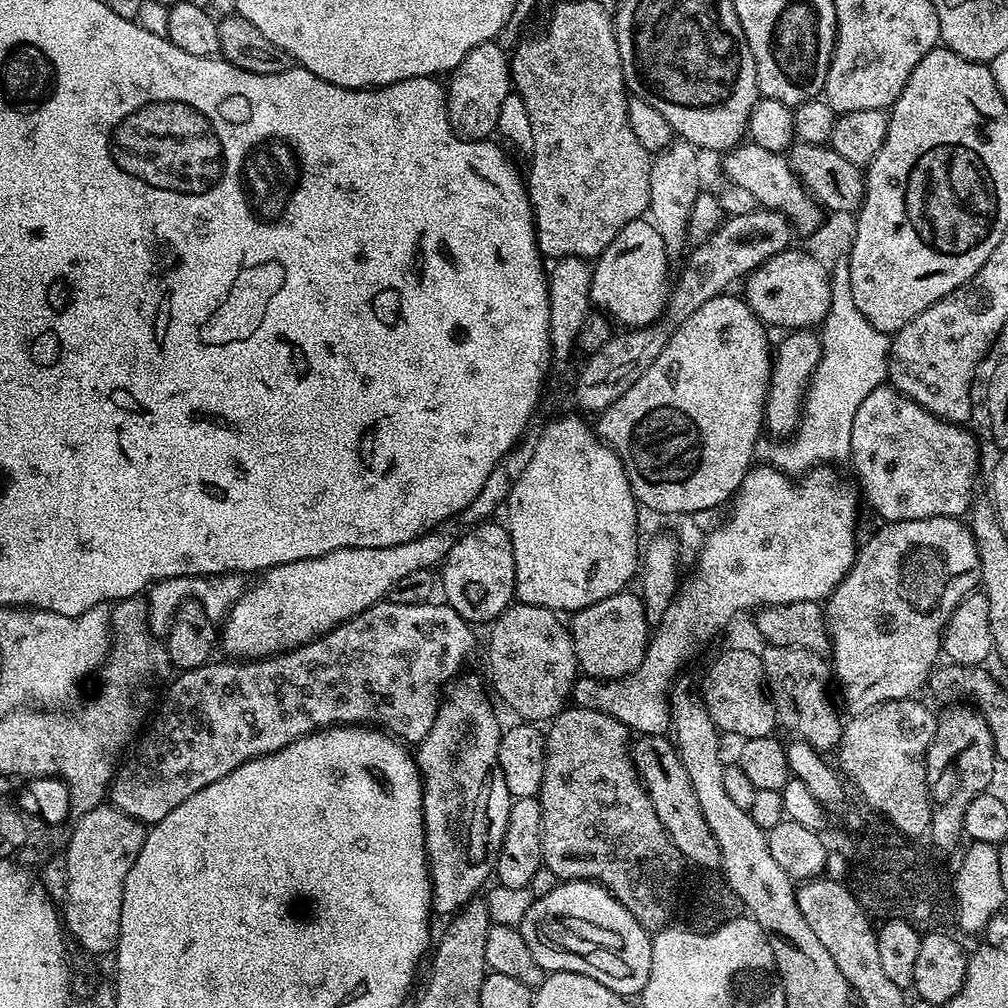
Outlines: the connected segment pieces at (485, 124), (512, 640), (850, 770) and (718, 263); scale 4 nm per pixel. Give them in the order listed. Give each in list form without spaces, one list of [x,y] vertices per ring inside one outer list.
[[[488,41],[475,47],[449,75],[445,91],[447,120],[460,140],[485,140],[497,131],[500,107],[512,92],[510,58],[498,45],[497,41]]]
[[[513,603],[491,625],[492,637],[488,640],[488,676],[492,679],[491,691],[500,695],[500,700],[512,712],[517,712],[524,722],[551,721],[553,716],[563,712],[569,703],[572,688],[578,679],[578,665],[574,654],[572,633],[560,621],[557,613],[549,608],[533,604]]]
[[[916,698],[891,700],[885,704],[879,704],[878,707],[872,708],[869,712],[862,712],[853,715],[851,717],[852,721],[849,719],[847,723],[845,723],[844,733],[842,734],[842,738],[840,739],[840,743],[838,745],[838,753],[840,752],[840,764],[838,763],[839,771],[843,773],[845,777],[848,775],[849,778],[852,779],[853,786],[860,791],[861,798],[869,804],[873,813],[881,812],[882,814],[887,814],[887,816],[892,816],[892,818],[896,820],[896,823],[900,824],[900,827],[898,828],[900,833],[909,838],[917,838],[916,836],[923,837],[925,833],[928,832],[926,827],[924,827],[924,824],[927,823],[927,817],[932,813],[932,809],[934,807],[932,797],[928,794],[928,779],[926,778],[926,766],[924,763],[926,762],[926,754],[928,753],[930,742],[936,733],[936,722],[938,716],[935,711],[932,713],[926,705],[919,704],[918,701],[919,699]]]
[[[757,207],[750,214],[732,214],[720,225],[718,231],[706,242],[695,245],[687,253],[688,261],[680,272],[680,288],[673,287],[666,305],[670,322],[676,325],[686,322],[702,302],[725,295],[732,283],[743,281],[749,272],[774,258],[779,252],[789,251],[788,244],[794,237],[792,221],[773,208]]]

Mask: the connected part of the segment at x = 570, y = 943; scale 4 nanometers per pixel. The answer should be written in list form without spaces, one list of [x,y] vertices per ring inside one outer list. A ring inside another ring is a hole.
[[[565,880],[545,896],[537,896],[519,924],[538,966],[549,972],[586,974],[625,998],[639,997],[652,969],[652,936],[595,880]]]

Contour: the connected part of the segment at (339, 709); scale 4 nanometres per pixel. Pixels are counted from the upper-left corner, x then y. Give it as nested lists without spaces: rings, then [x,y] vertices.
[[[385,598],[379,604],[362,610],[362,614],[342,622],[336,628],[331,628],[326,635],[320,636],[316,640],[311,640],[308,644],[291,648],[288,652],[280,652],[276,656],[268,656],[264,660],[220,658],[220,661],[217,659],[215,662],[209,662],[197,668],[183,669],[177,675],[180,677],[176,681],[173,679],[167,685],[167,688],[169,687],[168,693],[165,694],[164,701],[160,704],[160,709],[158,709],[159,704],[155,709],[155,712],[157,712],[156,717],[154,717],[155,712],[151,717],[151,720],[153,719],[152,725],[150,725],[150,720],[147,727],[143,729],[142,735],[135,741],[134,747],[131,749],[131,752],[133,751],[132,757],[130,757],[130,752],[127,759],[117,767],[110,785],[110,803],[112,807],[130,814],[135,820],[139,820],[145,826],[157,824],[159,820],[166,818],[166,814],[170,814],[170,810],[174,810],[174,806],[182,806],[182,802],[186,802],[186,798],[190,798],[190,794],[198,794],[198,790],[210,786],[210,782],[218,782],[218,778],[226,778],[226,774],[230,774],[230,770],[242,766],[247,760],[282,750],[290,742],[294,742],[303,736],[309,736],[310,733],[322,728],[331,728],[333,726],[375,726],[395,736],[397,740],[405,745],[419,746],[426,738],[426,734],[430,734],[430,726],[434,726],[436,711],[440,705],[446,685],[461,675],[462,669],[460,667],[467,662],[468,655],[471,654],[472,647],[476,644],[476,636],[472,633],[475,632],[473,625],[469,624],[467,620],[463,620],[447,602],[436,603],[396,604],[392,599]]]

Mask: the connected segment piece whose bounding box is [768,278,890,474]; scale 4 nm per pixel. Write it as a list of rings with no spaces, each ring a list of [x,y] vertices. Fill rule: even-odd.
[[[847,278],[841,279],[834,288],[834,303],[822,325],[820,339],[820,361],[808,384],[808,394],[804,398],[804,406],[800,418],[800,426],[791,437],[769,450],[768,456],[773,465],[781,472],[803,474],[817,466],[836,466],[839,460],[847,461],[851,457],[850,430],[854,430],[854,414],[858,414],[858,406],[866,394],[881,387],[888,380],[888,354],[890,351],[889,333],[870,326],[870,322],[858,310],[854,302],[854,294],[850,290]]]

